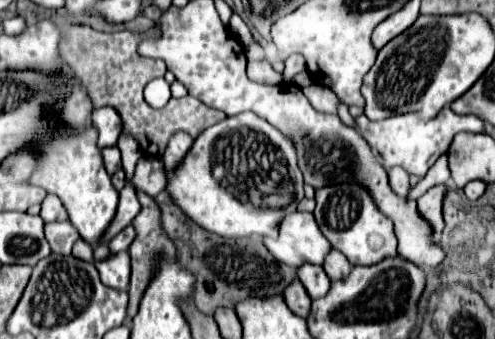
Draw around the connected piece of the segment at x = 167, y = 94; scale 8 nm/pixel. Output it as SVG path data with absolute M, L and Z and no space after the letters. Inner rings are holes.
M155 78L145 86L143 94L149 106L160 109L171 98L170 84L165 78Z

